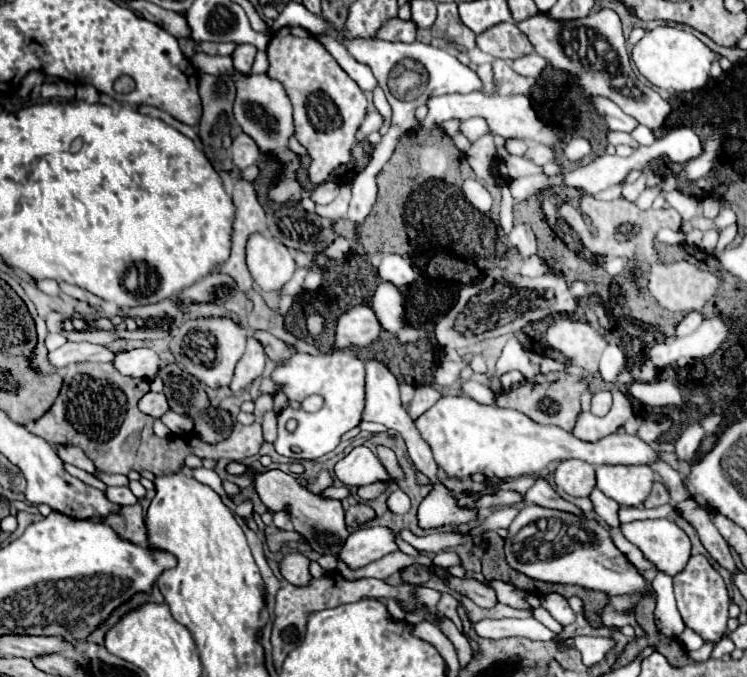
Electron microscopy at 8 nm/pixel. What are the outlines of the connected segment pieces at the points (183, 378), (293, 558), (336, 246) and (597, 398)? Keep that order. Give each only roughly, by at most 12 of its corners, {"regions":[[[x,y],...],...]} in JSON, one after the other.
{"regions":[[[179,364],[161,368],[171,410],[193,418],[193,434],[219,442],[233,426],[213,410],[197,378]],[[293,552],[281,560],[287,582],[303,586],[311,580],[309,560]],[[339,236],[325,250],[329,258],[341,260],[349,254],[349,242]],[[593,390],[591,412],[605,416],[611,410],[611,394]]]}

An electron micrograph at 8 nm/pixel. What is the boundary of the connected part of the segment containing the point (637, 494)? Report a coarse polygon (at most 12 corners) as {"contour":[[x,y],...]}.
{"contour":[[595,466],[597,488],[619,506],[641,506],[649,466]]}

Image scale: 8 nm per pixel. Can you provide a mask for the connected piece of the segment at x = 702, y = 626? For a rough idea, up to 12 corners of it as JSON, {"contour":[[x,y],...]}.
{"contour":[[693,554],[673,576],[677,610],[703,640],[719,640],[731,600],[721,574]]}

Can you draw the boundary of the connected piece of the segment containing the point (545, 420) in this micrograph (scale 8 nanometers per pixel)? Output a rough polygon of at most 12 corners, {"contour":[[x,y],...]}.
{"contour":[[585,374],[526,377],[497,406],[571,432]]}

